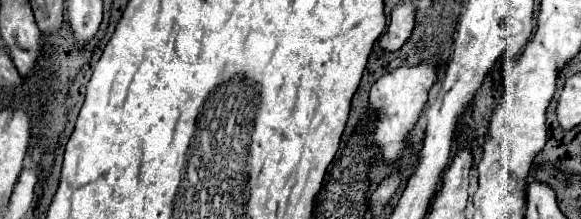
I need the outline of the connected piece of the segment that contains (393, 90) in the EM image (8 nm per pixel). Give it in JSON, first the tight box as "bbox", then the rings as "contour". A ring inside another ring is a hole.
{"bbox":[370,63,436,161],"contour":[[[422,63],[416,67],[402,67],[392,73],[386,73],[374,83],[370,91],[370,109],[376,111],[374,135],[378,147],[384,151],[386,161],[396,161],[404,153],[406,149],[404,139],[412,133],[414,123],[418,121],[426,105],[428,91],[434,85],[434,81],[436,81],[436,69],[432,67],[432,63]]]}

